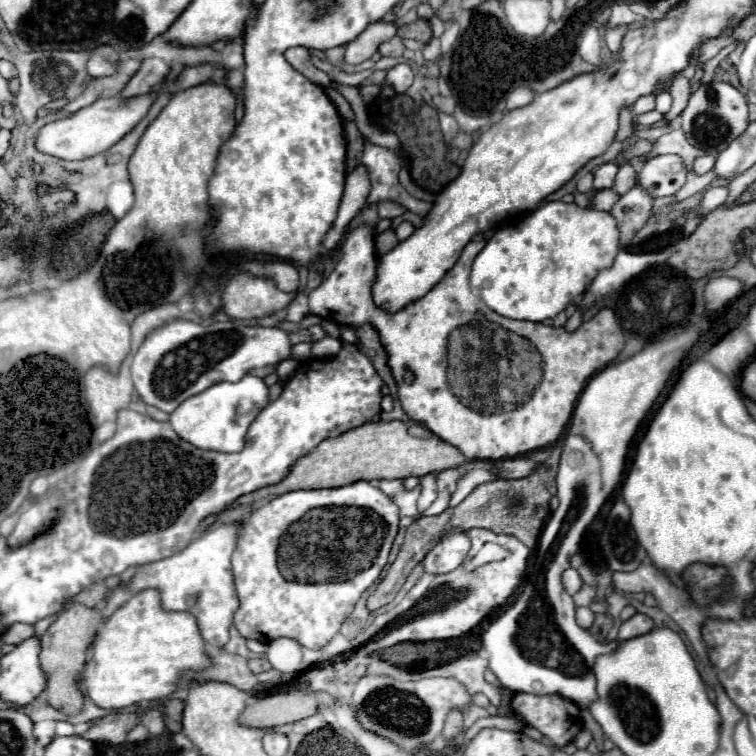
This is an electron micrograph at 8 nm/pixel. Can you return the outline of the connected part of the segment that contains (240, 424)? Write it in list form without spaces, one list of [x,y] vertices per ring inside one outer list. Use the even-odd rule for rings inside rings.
[[[247,374],[235,384],[219,382],[187,398],[183,404],[177,406],[169,422],[183,440],[187,440],[197,448],[217,452],[241,452],[245,448],[245,436],[251,422],[267,404],[269,404],[269,388],[265,386],[263,378]]]

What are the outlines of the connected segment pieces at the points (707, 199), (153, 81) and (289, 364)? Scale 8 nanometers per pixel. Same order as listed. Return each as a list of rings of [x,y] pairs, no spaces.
[[[713,186],[713,188],[709,188],[705,192],[705,196],[703,196],[703,212],[701,212],[701,216],[709,214],[713,208],[723,204],[727,200],[727,196],[729,196],[729,188],[727,186]]]
[[[147,58],[141,66],[141,70],[131,78],[127,88],[121,92],[121,96],[131,98],[139,96],[151,90],[151,86],[157,86],[163,82],[163,78],[169,74],[169,64],[161,58]]]
[[[283,360],[279,366],[277,366],[277,374],[281,378],[281,382],[287,382],[287,378],[295,372],[297,368],[297,362],[295,360]]]

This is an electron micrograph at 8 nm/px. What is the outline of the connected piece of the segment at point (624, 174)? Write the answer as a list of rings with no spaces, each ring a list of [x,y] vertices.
[[[625,162],[625,164],[619,166],[619,172],[617,172],[617,176],[615,176],[615,182],[613,182],[611,190],[613,190],[617,196],[623,196],[623,194],[627,194],[635,184],[637,184],[637,172],[635,172],[635,168],[633,168],[629,162]]]

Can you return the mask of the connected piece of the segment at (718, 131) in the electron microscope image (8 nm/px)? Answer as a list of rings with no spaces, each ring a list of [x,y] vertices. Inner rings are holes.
[[[725,82],[701,84],[699,90],[691,94],[687,108],[681,112],[681,126],[687,134],[687,140],[693,146],[701,148],[707,154],[717,156],[749,126],[747,98],[743,96],[743,92],[739,92],[737,88]]]

